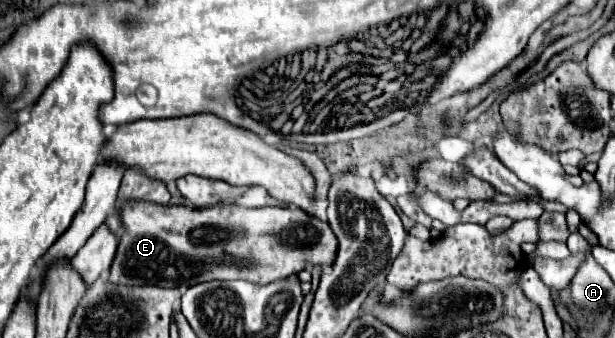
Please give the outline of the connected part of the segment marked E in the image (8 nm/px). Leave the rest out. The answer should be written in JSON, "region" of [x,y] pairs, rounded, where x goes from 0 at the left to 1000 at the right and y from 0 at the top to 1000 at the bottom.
{"region":[[[211,601],[211,612],[205,612],[205,624],[198,630],[198,654],[205,660],[205,683],[195,701],[192,719],[192,743],[185,760],[185,778],[179,790],[179,837],[185,843],[257,843],[257,849],[312,849],[319,837],[332,837],[332,831],[348,831],[348,825],[397,825],[416,843],[436,843],[446,825],[459,825],[478,808],[488,808],[491,796],[498,796],[501,784],[533,784],[537,772],[543,772],[543,743],[550,737],[550,713],[546,695],[540,689],[537,666],[511,636],[501,636],[498,624],[491,624],[488,612],[390,612],[390,607],[367,607],[367,612],[338,612],[338,618],[306,618],[296,607],[280,607],[280,612],[257,612],[250,601]]]}

